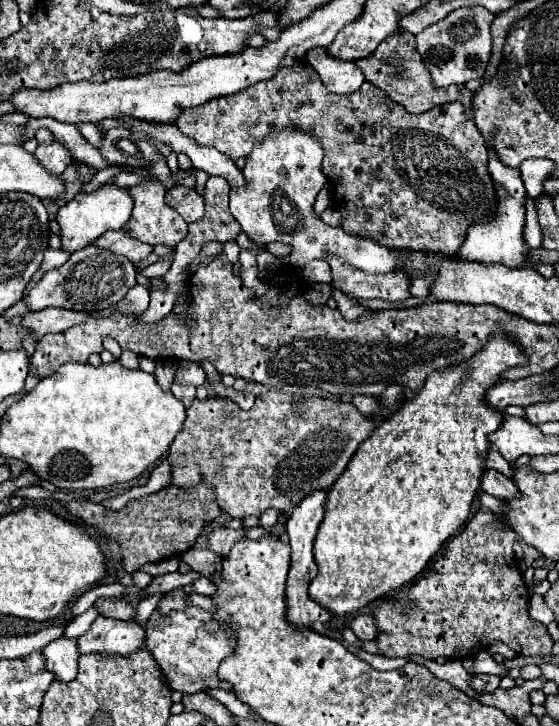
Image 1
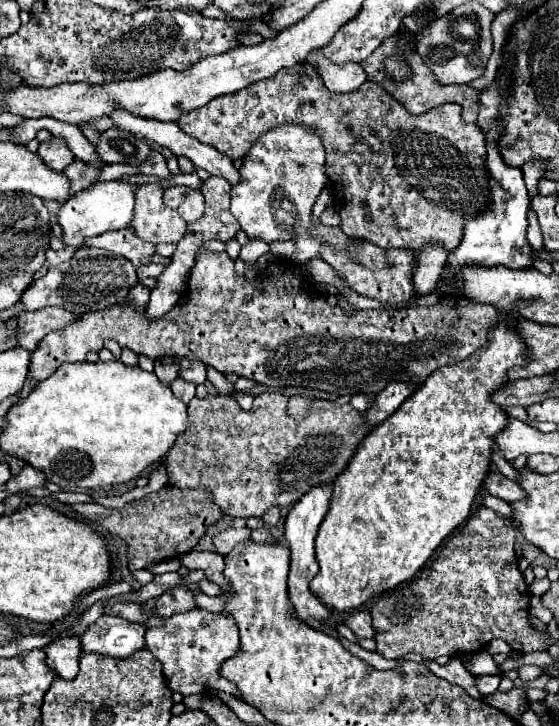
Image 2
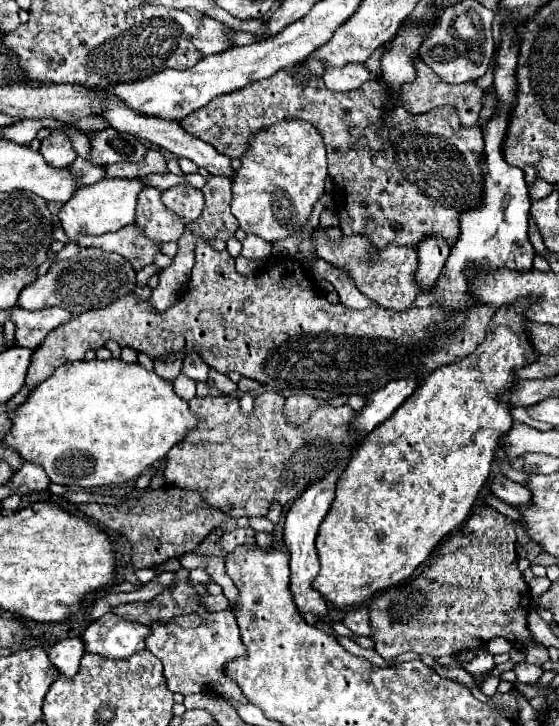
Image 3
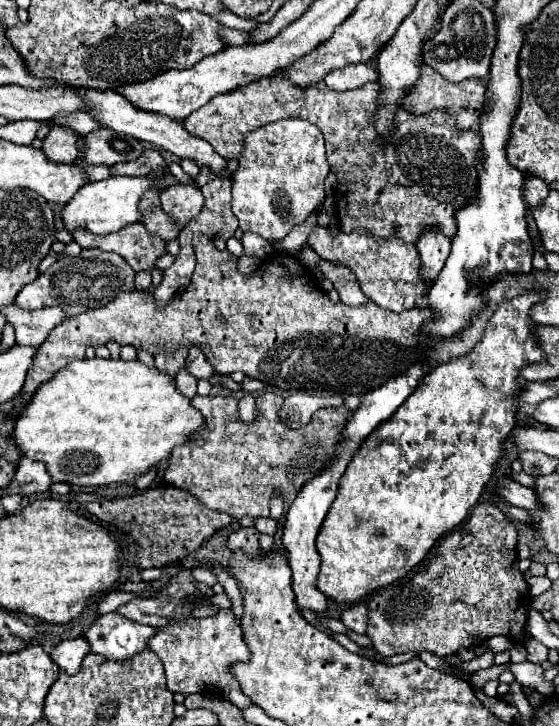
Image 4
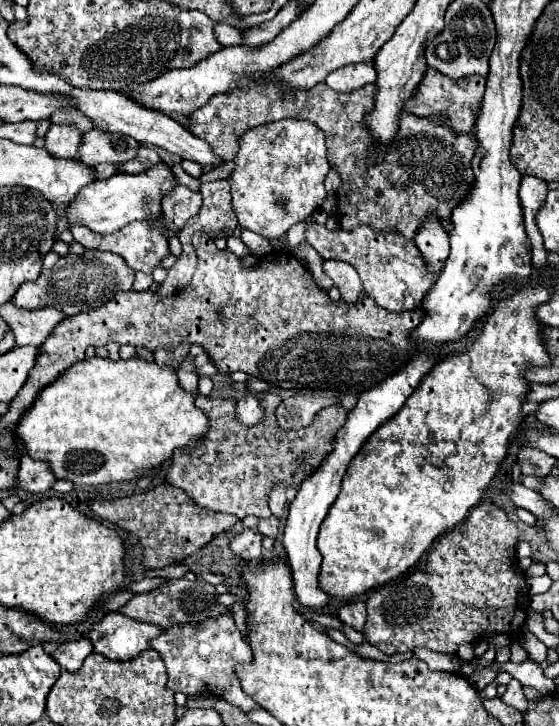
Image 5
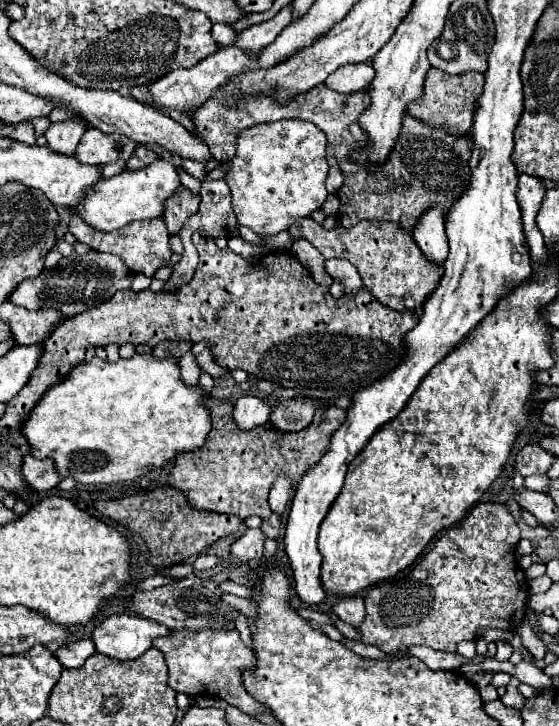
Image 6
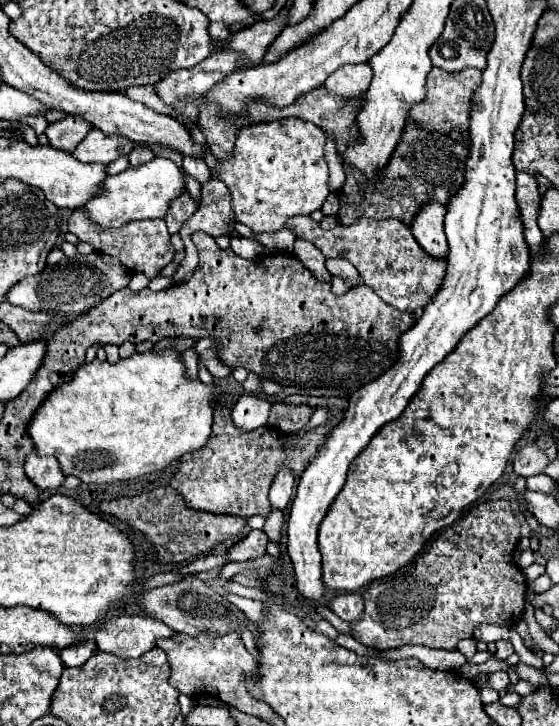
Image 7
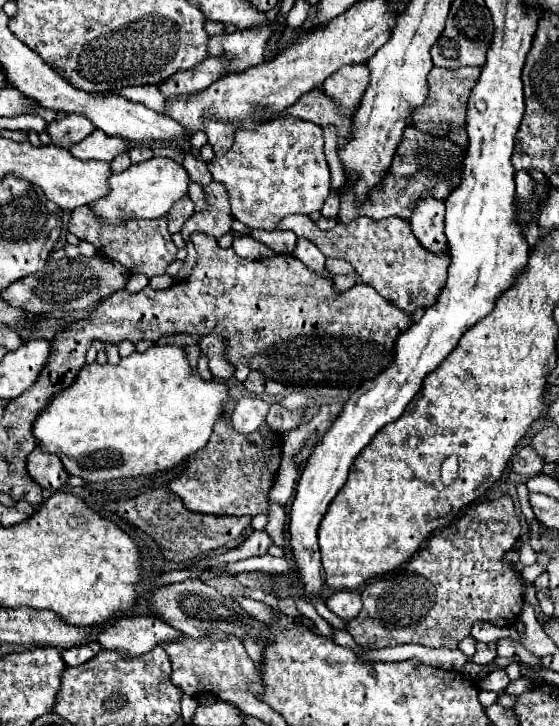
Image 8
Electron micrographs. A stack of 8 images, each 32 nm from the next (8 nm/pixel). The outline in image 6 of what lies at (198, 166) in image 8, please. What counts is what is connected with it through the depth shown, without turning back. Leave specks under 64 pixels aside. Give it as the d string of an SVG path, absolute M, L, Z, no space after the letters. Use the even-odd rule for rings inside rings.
M182 162L182 168L190 174L190 176L194 176L194 178L198 178L200 182L204 182L206 178L206 166L204 164L200 164L200 162Z

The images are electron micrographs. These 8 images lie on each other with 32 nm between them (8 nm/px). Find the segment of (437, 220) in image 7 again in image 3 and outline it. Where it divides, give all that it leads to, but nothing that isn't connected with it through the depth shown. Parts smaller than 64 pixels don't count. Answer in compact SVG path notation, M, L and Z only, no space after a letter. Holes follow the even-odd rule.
M434 236L434 238L424 238L418 246L418 282L422 286L422 290L430 290L432 282L436 282L436 278L440 276L440 270L444 268L444 262L450 254L450 246L444 238Z

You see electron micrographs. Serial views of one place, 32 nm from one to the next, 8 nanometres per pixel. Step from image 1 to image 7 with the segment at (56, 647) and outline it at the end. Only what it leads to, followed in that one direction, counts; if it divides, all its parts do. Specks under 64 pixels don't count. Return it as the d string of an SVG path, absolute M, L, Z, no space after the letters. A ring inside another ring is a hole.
M86 640L86 642L80 642L76 646L70 646L70 648L64 648L64 650L58 650L60 654L60 660L64 662L64 666L82 666L90 656L94 656L98 652L98 646L94 640Z

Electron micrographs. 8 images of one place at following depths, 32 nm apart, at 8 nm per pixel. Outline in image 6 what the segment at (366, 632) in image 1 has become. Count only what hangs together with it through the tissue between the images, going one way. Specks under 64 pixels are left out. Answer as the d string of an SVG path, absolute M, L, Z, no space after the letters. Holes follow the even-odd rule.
M344 596L334 604L332 612L340 620L344 620L352 626L358 626L364 620L364 602L360 596Z

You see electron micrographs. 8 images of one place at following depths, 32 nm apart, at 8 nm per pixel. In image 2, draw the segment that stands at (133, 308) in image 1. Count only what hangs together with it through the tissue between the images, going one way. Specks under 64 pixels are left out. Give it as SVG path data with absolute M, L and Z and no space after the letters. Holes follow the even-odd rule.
M136 284L136 286L130 290L128 298L134 300L136 306L146 306L146 304L148 304L148 298L150 298L150 288L144 286L144 284L142 284L142 286Z

